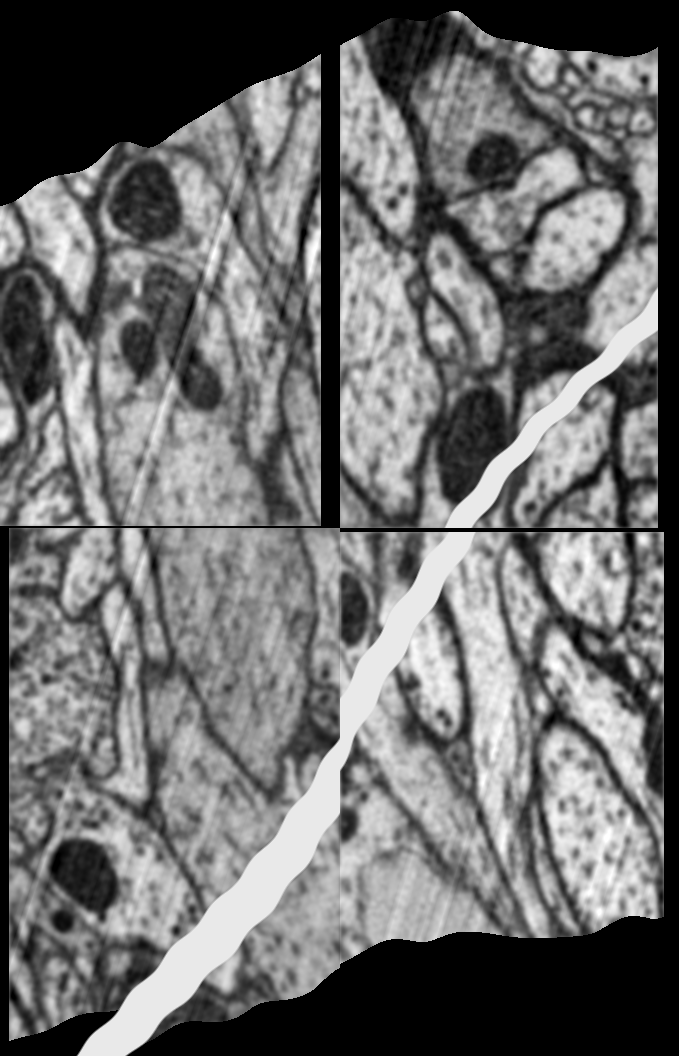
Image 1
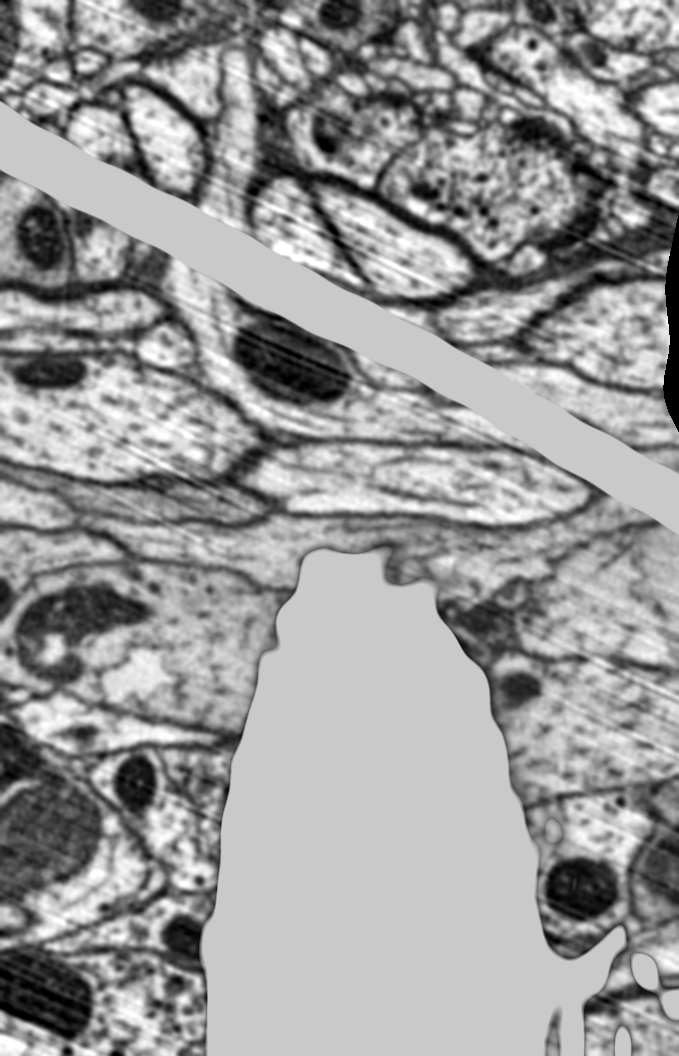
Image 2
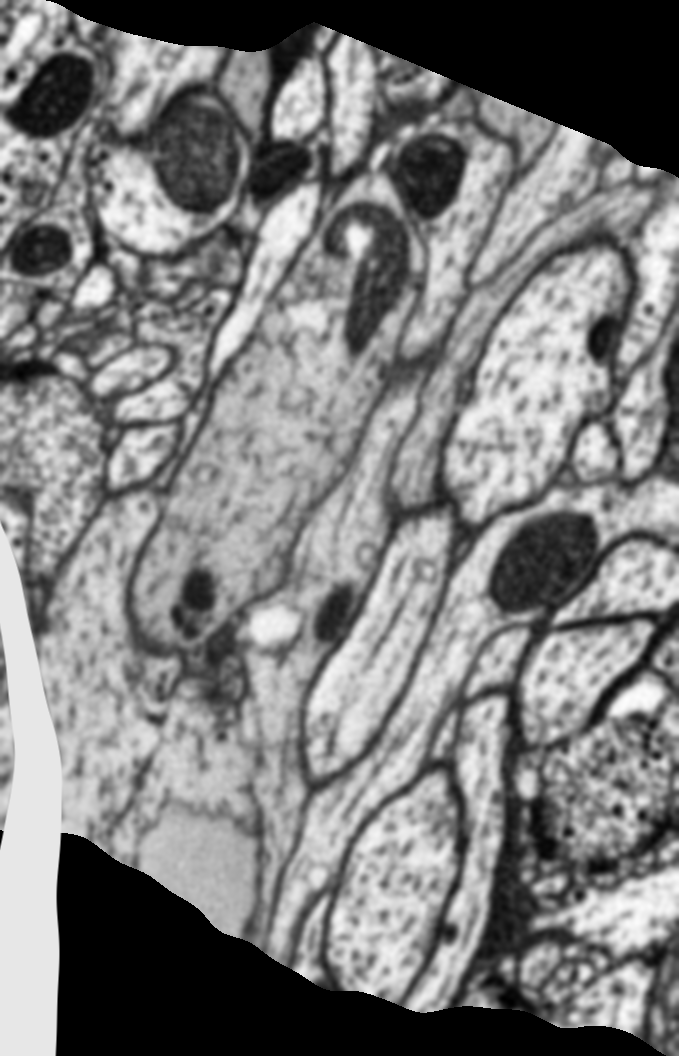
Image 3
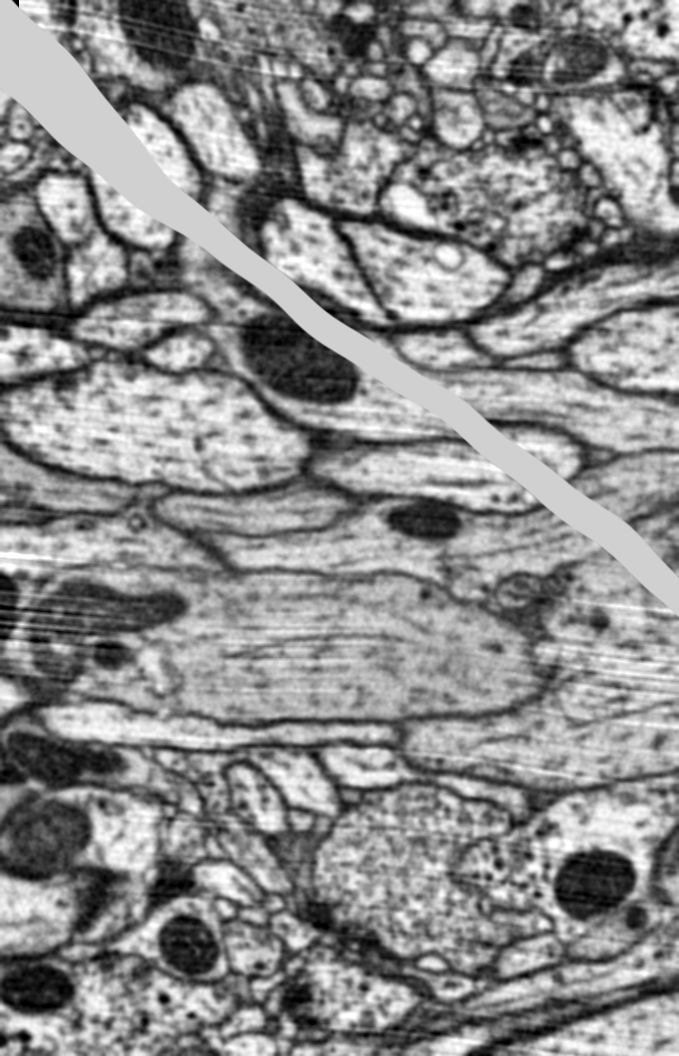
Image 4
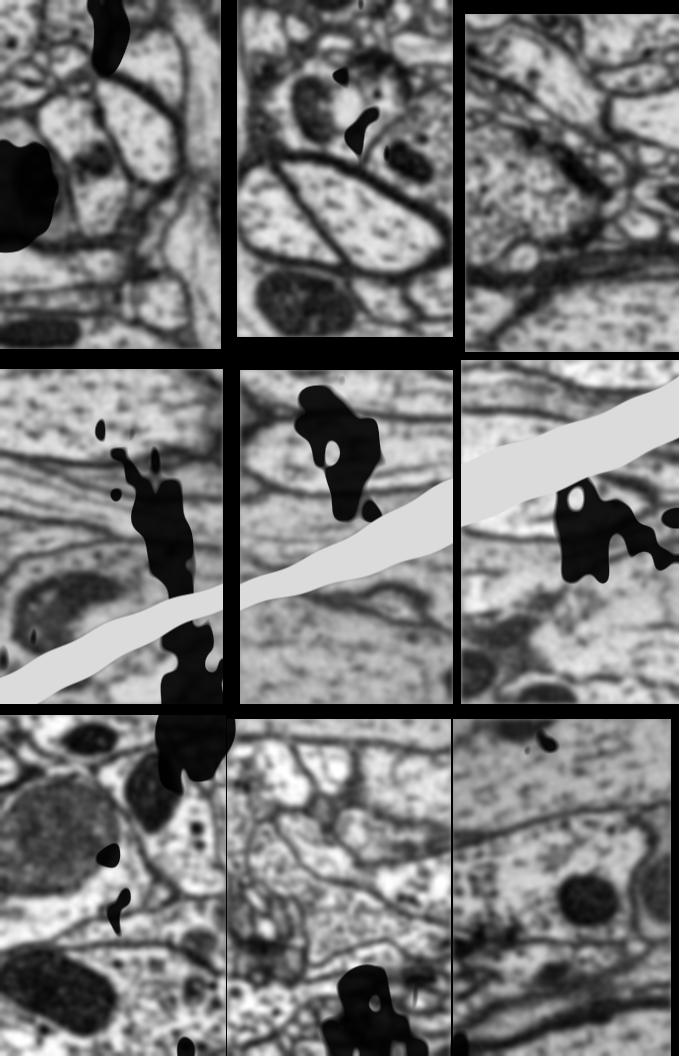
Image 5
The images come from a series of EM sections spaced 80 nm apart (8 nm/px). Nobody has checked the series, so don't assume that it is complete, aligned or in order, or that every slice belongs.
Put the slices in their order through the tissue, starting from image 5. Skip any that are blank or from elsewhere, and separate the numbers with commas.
5, 2, 3, 4, 1

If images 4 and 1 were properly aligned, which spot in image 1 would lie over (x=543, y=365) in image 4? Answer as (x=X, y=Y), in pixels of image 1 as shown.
(x=534, y=683)

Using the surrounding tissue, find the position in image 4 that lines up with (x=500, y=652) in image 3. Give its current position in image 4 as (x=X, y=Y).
(x=416, y=344)

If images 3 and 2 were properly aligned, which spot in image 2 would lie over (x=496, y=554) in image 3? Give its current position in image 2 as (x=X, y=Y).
(x=302, y=413)

